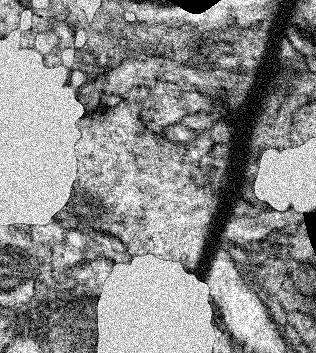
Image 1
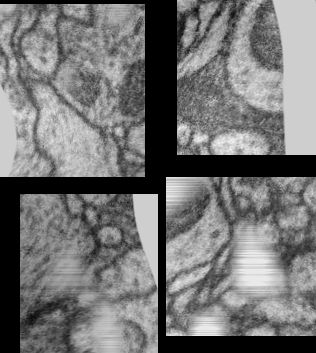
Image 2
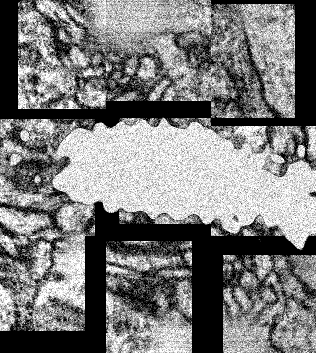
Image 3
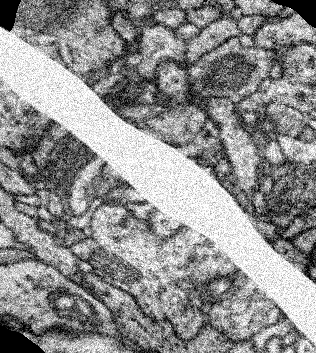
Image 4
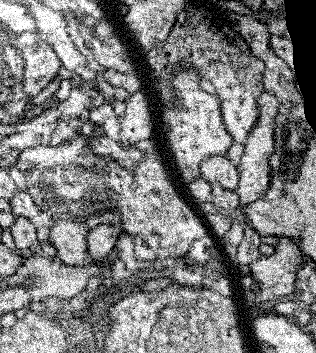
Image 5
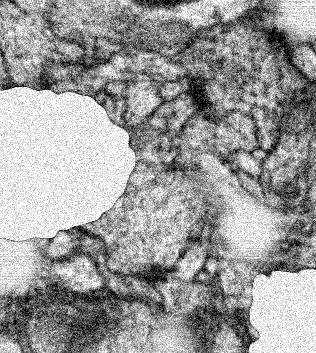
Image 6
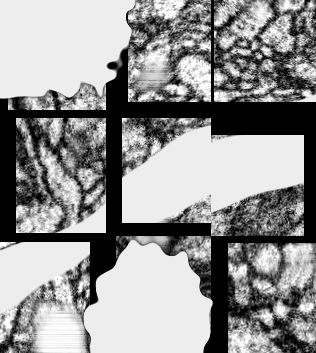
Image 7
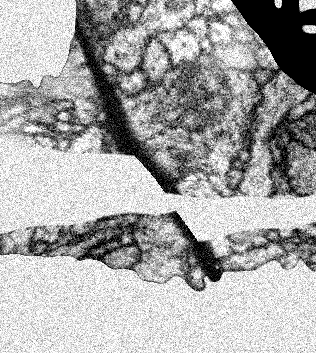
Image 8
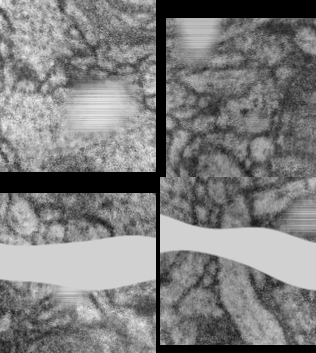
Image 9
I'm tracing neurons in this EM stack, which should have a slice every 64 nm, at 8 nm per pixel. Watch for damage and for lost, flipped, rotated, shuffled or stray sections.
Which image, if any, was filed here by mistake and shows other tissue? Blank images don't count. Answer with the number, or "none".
2

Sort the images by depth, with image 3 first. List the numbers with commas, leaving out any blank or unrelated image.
3, 4, 7, 5, 8, 6, 1, 9

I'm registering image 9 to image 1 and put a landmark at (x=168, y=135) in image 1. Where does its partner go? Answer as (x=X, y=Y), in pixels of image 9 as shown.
(x=148, y=104)

